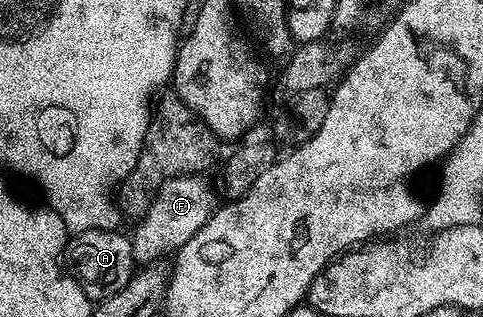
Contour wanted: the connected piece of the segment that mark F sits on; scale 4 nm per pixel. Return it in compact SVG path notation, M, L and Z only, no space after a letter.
M181 175L167 180L157 190L153 198L151 208L134 225L136 226L133 234L131 233L130 242L132 244L132 256L136 263L148 264L152 261L158 261L161 257L170 252L175 252L181 248L206 223L207 219L213 214L217 207L216 191L212 190L207 178L202 175Z

